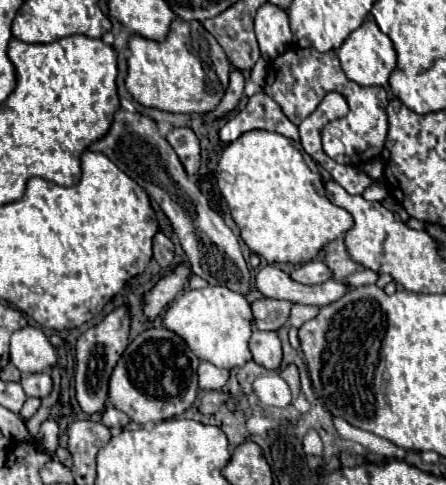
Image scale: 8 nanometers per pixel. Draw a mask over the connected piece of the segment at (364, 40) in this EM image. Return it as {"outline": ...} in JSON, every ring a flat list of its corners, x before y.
{"outline":[[367,18,357,30,353,30,349,38,341,44,337,54,339,54,345,76,357,82,359,86,385,86,389,80,389,74,397,66,397,54,395,54,391,38,379,30,373,18]]}

